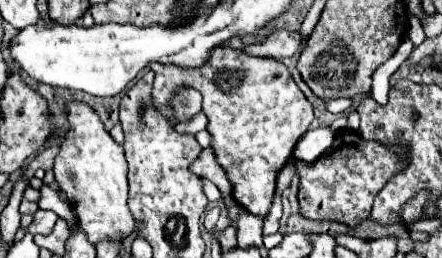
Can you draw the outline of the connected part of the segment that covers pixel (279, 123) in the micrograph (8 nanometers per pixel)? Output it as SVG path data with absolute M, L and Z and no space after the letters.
M215 47L209 55L209 61L205 61L201 67L177 67L177 65L161 65L161 63L149 63L149 69L155 71L155 85L153 85L153 103L159 111L163 111L169 119L173 115L167 109L169 99L173 97L173 91L177 87L197 87L203 95L203 111L209 119L207 131L213 135L213 151L217 155L219 165L227 171L229 181L233 185L233 199L241 203L249 213L253 215L265 215L271 207L271 199L275 193L275 179L277 173L283 169L285 161L293 155L295 143L301 139L301 135L309 129L313 121L313 107L293 81L289 69L271 57L251 57L243 51L231 49L231 47Z

